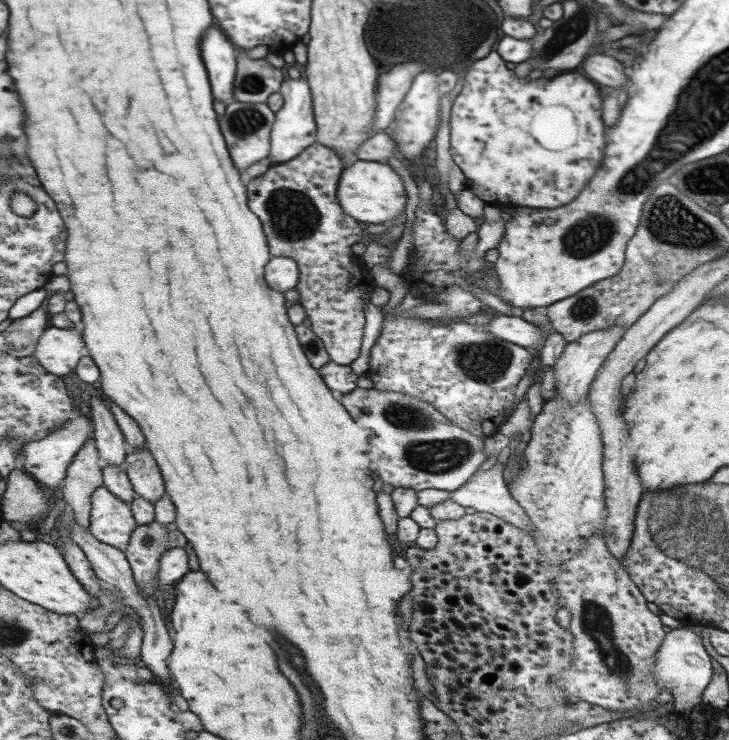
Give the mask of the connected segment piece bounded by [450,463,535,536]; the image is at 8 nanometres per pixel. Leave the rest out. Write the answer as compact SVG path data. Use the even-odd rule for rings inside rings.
M495 464L492 469L474 475L470 483L465 483L457 491L451 491L451 498L462 506L471 506L480 512L500 516L510 524L517 524L531 536L535 530L525 510L511 495L510 486L502 479L502 466Z

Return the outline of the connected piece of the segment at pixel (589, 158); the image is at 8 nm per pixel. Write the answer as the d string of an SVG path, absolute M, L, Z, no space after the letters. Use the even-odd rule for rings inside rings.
M496 51L490 52L486 60L478 60L478 64L472 64L466 78L462 91L456 96L450 114L450 152L454 162L460 166L464 172L465 189L471 191L477 198L480 198L487 205L516 204L516 206L530 206L530 208L558 208L564 204L570 204L590 182L590 178L597 174L598 168L602 164L604 157L604 122L602 122L602 96L594 82L590 82L584 74L578 72L568 72L556 78L538 78L538 80L528 80L528 78L518 78L512 74L512 70L506 68L506 60Z

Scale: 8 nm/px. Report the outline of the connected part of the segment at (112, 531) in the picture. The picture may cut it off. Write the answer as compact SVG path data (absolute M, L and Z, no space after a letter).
M107 486L94 493L93 515L90 528L106 544L116 548L129 549L133 534L139 527L134 514L133 503L122 500Z

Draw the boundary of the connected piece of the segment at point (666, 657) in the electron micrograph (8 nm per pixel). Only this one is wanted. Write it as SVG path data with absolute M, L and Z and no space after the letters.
M688 623L672 629L665 636L664 642L657 651L657 664L654 665L652 672L656 684L662 689L669 689L675 700L674 713L685 717L692 716L692 709L702 702L704 690L710 684L713 674L711 657L708 655L702 636L688 628Z

